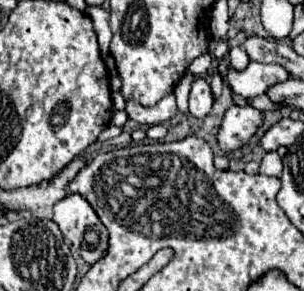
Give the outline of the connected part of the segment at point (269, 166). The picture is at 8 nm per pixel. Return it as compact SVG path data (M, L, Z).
M267 152L261 160L261 174L267 176L281 176L281 158L277 152Z

